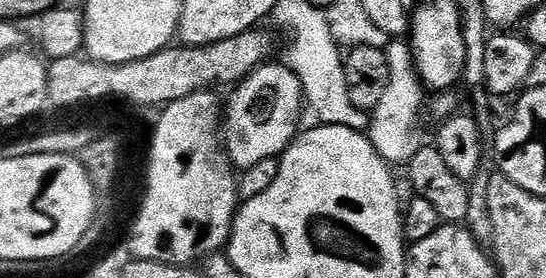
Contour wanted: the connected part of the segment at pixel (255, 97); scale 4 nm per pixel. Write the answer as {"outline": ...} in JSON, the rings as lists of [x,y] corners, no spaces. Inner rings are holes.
{"outline":[[[270,61],[255,68],[252,73],[236,84],[233,96],[229,99],[229,108],[223,111],[223,146],[230,163],[234,168],[244,169],[251,165],[259,165],[259,161],[277,159],[285,148],[293,142],[298,134],[297,118],[303,113],[303,98],[300,81],[288,65],[280,67],[276,61]]]}

